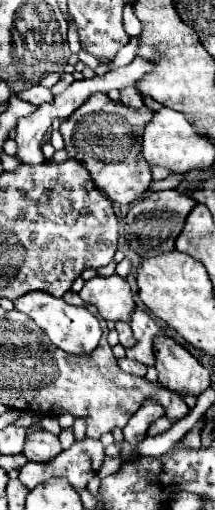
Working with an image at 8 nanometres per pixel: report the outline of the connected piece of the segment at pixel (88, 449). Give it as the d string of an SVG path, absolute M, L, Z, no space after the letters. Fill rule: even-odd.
M85 438L81 442L73 442L73 446L61 452L57 458L45 464L27 462L21 472L19 480L31 490L35 484L43 482L45 478L63 476L69 478L71 486L77 490L87 488L89 480L97 474L97 466L105 460L105 448L99 440Z

